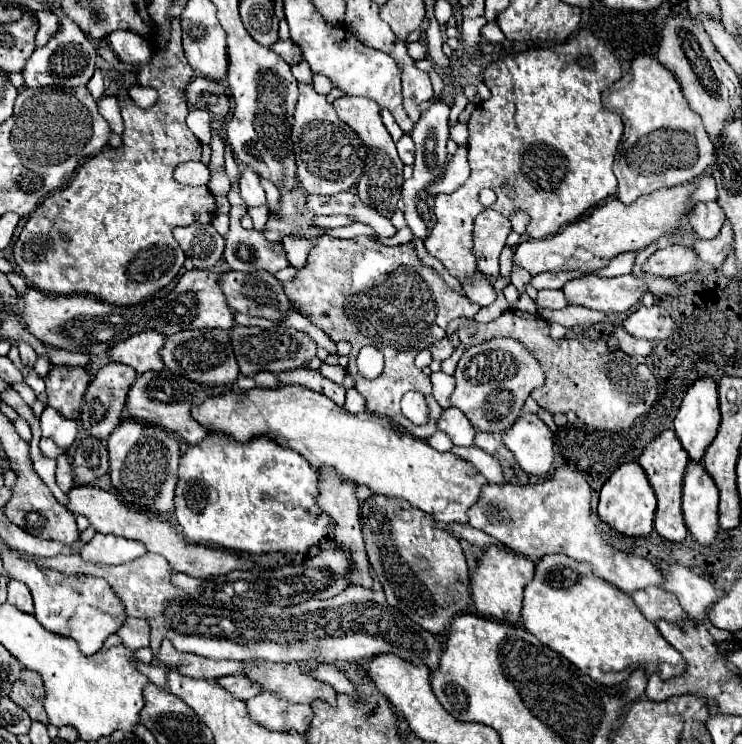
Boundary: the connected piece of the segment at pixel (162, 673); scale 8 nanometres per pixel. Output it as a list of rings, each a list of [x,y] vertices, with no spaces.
[[[138,664],[138,670],[150,678],[152,684],[158,688],[168,688],[166,684],[166,668],[164,666],[154,666],[154,664]]]

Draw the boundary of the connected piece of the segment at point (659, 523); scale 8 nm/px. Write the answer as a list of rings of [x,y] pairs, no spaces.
[[[664,430],[660,436],[656,436],[640,456],[640,466],[644,468],[652,488],[656,492],[656,498],[658,498],[658,506],[656,506],[656,514],[654,514],[654,528],[660,536],[664,536],[666,540],[672,540],[672,542],[682,542],[688,534],[684,516],[682,516],[682,502],[680,502],[682,478],[684,478],[688,462],[690,462],[690,458],[686,456],[686,450],[682,448],[674,430]]]

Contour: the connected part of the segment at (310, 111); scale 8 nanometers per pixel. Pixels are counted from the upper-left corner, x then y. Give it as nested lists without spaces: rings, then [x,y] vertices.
[[[300,84],[298,88],[300,96],[294,114],[292,144],[296,158],[296,174],[302,188],[308,194],[324,194],[324,196],[350,190],[362,174],[366,148],[362,146],[360,138],[352,132],[352,128],[336,116],[336,110],[332,104],[326,102],[326,96],[316,94],[314,88],[306,84]]]

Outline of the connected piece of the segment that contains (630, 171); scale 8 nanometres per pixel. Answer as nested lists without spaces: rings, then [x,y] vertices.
[[[636,56],[630,70],[614,84],[602,92],[602,104],[622,116],[624,136],[620,142],[620,152],[614,160],[614,174],[618,178],[616,198],[622,204],[632,204],[638,196],[650,194],[660,188],[672,188],[698,178],[714,160],[714,144],[704,130],[702,118],[690,110],[686,98],[682,96],[682,86],[674,80],[668,68],[662,68],[652,56]]]

